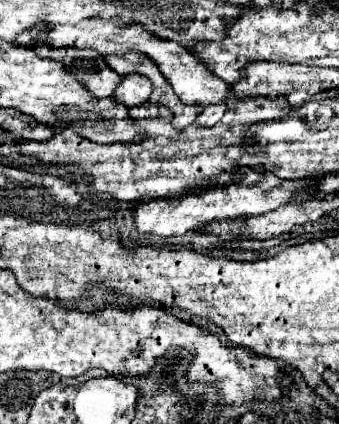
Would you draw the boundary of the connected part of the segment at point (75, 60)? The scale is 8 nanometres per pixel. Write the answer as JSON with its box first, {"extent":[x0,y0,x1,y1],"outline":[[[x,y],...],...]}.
{"extent":[34,46,120,98],"outline":[[[36,46],[34,52],[40,58],[50,58],[56,62],[66,62],[70,64],[72,70],[76,70],[74,74],[78,74],[80,82],[86,84],[86,88],[92,92],[92,96],[96,98],[106,98],[112,96],[120,76],[110,70],[95,50],[90,48],[48,48],[48,46]]]}

